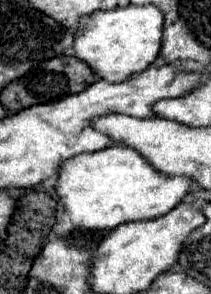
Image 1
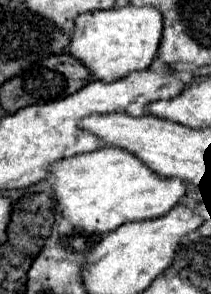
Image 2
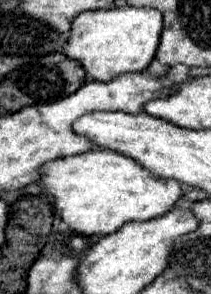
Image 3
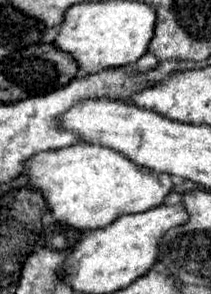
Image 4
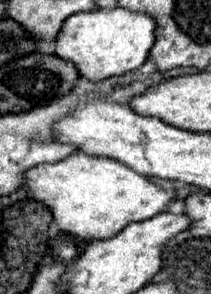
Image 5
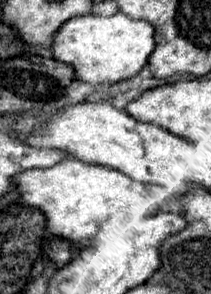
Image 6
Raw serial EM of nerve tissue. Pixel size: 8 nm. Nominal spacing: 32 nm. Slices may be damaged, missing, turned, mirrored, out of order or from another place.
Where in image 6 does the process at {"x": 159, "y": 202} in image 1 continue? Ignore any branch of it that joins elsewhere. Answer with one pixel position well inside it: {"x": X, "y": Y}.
{"x": 89, "y": 205}

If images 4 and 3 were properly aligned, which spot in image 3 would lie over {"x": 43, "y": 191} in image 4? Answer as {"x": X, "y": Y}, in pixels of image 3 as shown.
{"x": 50, "y": 199}

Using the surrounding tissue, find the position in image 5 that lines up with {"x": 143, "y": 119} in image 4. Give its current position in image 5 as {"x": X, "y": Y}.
{"x": 147, "y": 126}

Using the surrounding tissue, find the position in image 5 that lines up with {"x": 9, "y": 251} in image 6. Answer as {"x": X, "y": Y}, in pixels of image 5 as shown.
{"x": 13, "y": 249}

